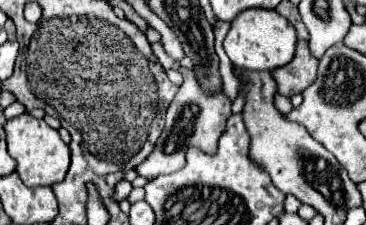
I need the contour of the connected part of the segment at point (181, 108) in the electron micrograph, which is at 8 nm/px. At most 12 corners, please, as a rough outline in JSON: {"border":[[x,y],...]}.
{"border":[[190,68],[166,110],[156,148],[134,168],[152,180],[184,166],[196,146],[214,152],[232,114],[206,96]]}

